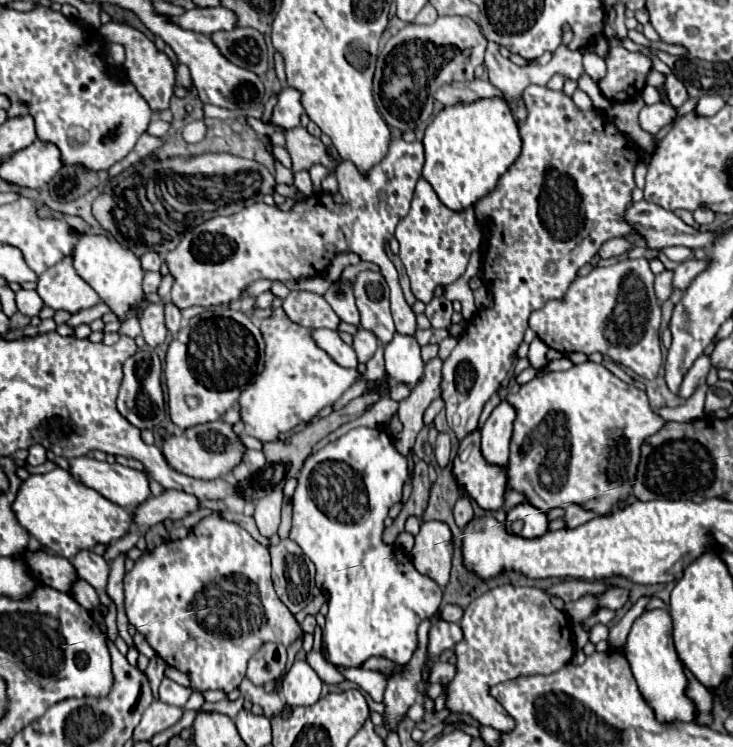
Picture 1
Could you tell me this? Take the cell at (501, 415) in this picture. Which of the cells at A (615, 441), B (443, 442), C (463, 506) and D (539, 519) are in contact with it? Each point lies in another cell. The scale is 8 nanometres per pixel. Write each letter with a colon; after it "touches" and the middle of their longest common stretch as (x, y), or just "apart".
A: touches (512, 428)
B: apart
C: apart
D: apart

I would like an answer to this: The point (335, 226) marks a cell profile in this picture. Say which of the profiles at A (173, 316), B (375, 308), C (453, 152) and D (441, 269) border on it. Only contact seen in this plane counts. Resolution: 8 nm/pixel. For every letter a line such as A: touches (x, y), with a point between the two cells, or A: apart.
A: touches (175, 305)
B: touches (388, 299)
C: touches (424, 159)
D: touches (410, 206)

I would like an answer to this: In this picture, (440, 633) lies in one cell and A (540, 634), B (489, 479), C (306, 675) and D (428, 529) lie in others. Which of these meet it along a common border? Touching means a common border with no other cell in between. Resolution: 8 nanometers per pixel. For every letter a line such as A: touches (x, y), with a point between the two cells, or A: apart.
A: touches (462, 635)
B: apart
C: apart
D: apart

